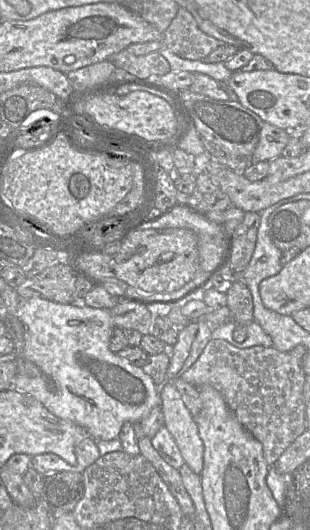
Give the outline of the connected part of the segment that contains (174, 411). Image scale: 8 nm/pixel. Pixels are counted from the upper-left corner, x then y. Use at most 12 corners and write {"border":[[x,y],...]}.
{"border":[[171,381],[160,386],[164,426],[201,476],[204,444]]}

